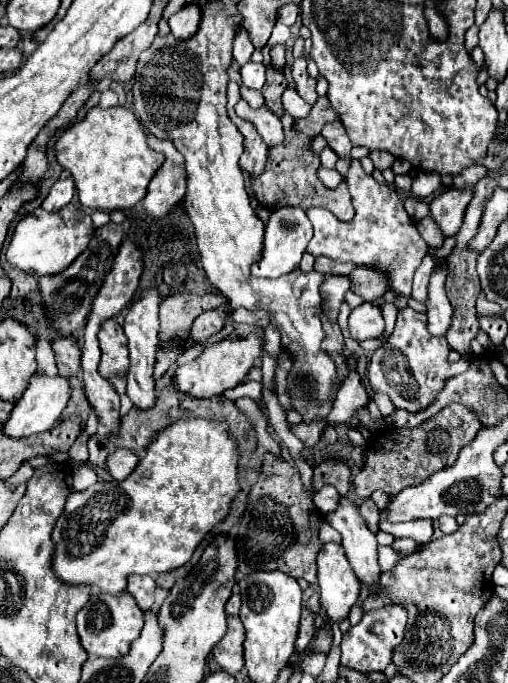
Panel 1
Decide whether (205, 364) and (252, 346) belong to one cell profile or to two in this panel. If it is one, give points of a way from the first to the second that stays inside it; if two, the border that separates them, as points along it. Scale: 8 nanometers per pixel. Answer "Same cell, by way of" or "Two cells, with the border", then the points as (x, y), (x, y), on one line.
Same cell, by way of (214, 364), (238, 351)

